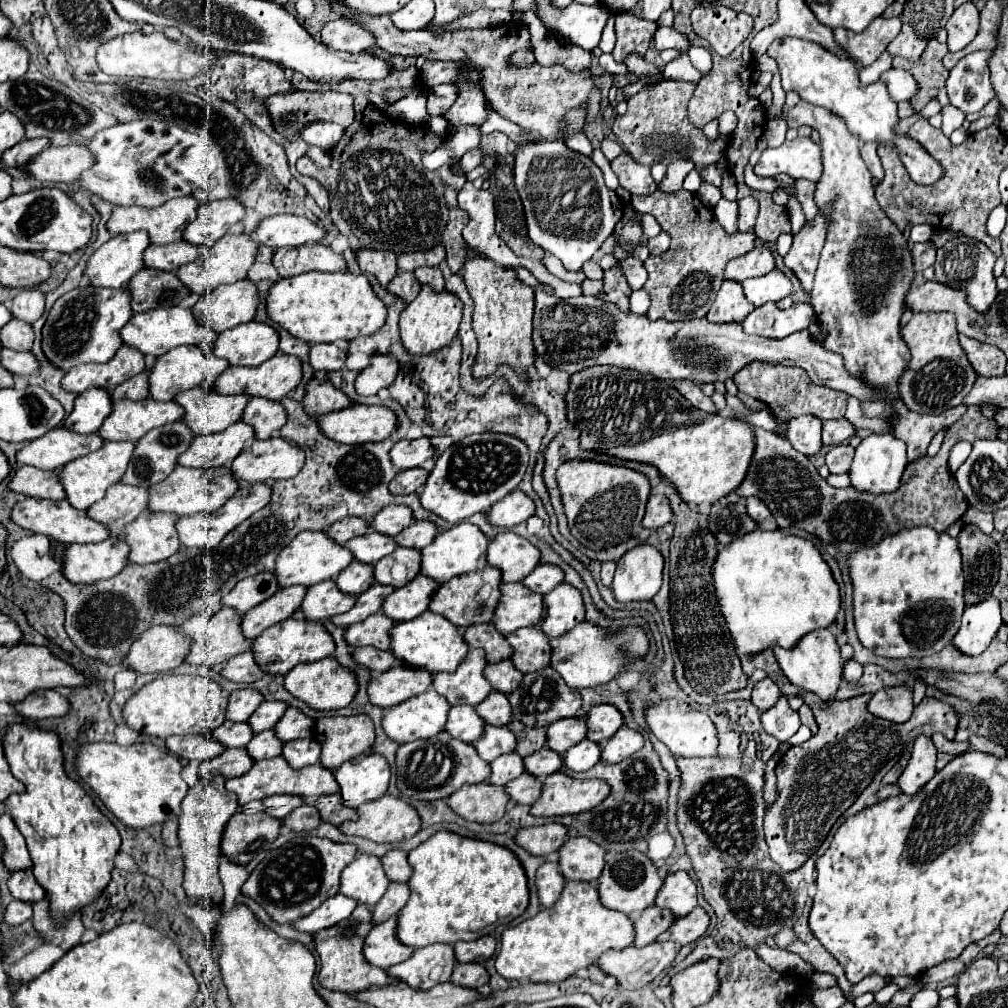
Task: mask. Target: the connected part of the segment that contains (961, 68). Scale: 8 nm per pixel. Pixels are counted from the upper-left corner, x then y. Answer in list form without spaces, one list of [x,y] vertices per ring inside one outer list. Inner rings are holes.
[[[973,51],[949,71],[945,85],[949,101],[965,115],[981,111],[995,97],[987,67],[989,55],[989,51]]]

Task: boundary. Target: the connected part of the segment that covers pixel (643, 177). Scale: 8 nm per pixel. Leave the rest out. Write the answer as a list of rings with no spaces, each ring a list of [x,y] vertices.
[[[621,153],[611,161],[611,169],[619,177],[619,185],[631,195],[649,195],[657,189],[657,183],[651,177],[651,167],[637,163],[629,153]]]

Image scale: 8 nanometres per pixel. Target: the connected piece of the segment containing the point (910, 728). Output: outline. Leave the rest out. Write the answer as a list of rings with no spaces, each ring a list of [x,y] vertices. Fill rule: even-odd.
[[[761,651],[749,659],[753,667],[763,669],[785,695],[801,695],[801,699],[811,707],[819,731],[809,741],[801,743],[801,753],[785,753],[777,763],[777,799],[765,811],[765,839],[769,845],[771,859],[783,869],[793,871],[801,867],[825,841],[831,825],[839,815],[853,805],[853,801],[865,791],[875,773],[891,759],[899,757],[905,747],[915,739],[915,733],[933,735],[943,733],[947,739],[955,737],[959,725],[959,713],[947,707],[941,699],[923,697],[915,707],[913,715],[905,723],[889,723],[887,719],[877,719],[869,715],[867,703],[871,695],[857,695],[847,701],[821,703],[811,691],[801,691],[785,679],[773,651]],[[827,747],[827,753],[817,753]]]

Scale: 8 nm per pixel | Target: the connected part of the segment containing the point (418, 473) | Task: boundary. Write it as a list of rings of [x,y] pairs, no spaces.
[[[417,467],[417,469],[409,469],[409,471],[399,471],[395,475],[395,479],[389,483],[389,491],[393,495],[409,495],[415,493],[417,489],[421,489],[425,485],[425,479],[429,477],[429,471]]]

